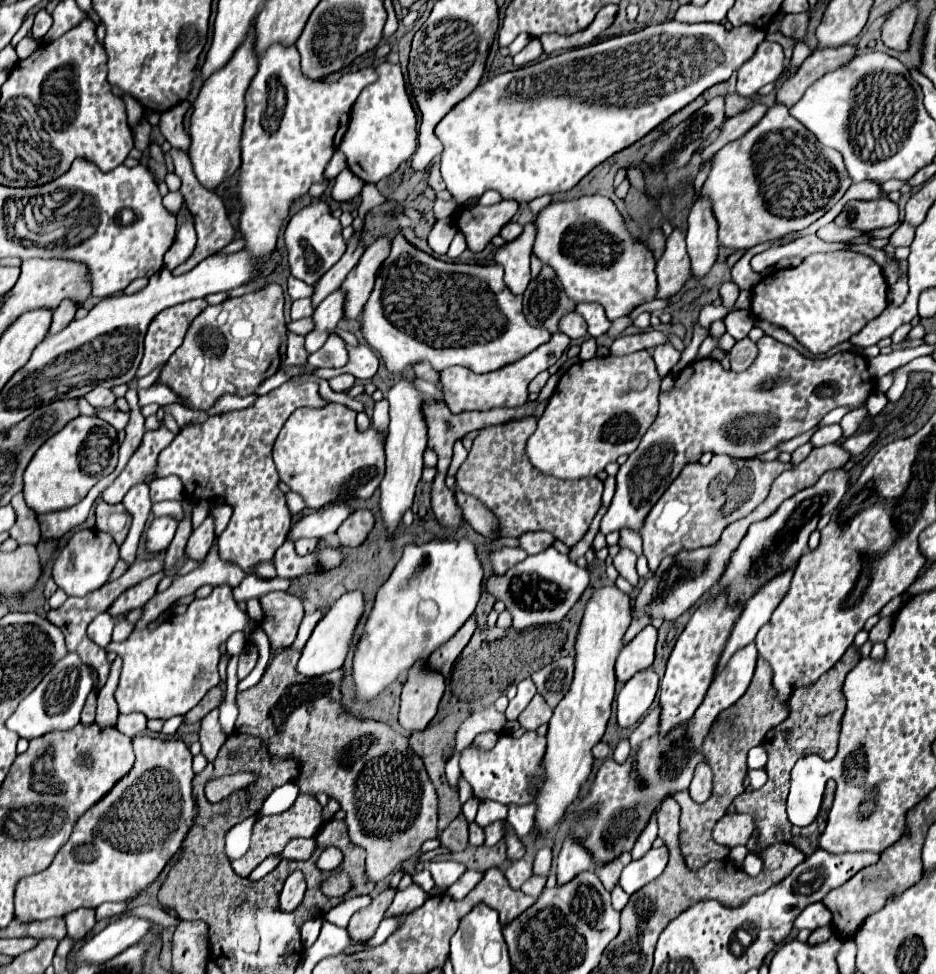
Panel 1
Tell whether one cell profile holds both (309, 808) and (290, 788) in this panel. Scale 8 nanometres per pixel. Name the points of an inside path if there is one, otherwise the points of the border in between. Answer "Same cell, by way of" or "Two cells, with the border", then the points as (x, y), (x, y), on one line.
Two cells, with the border (257, 819), (286, 812), (294, 804), (300, 793)

